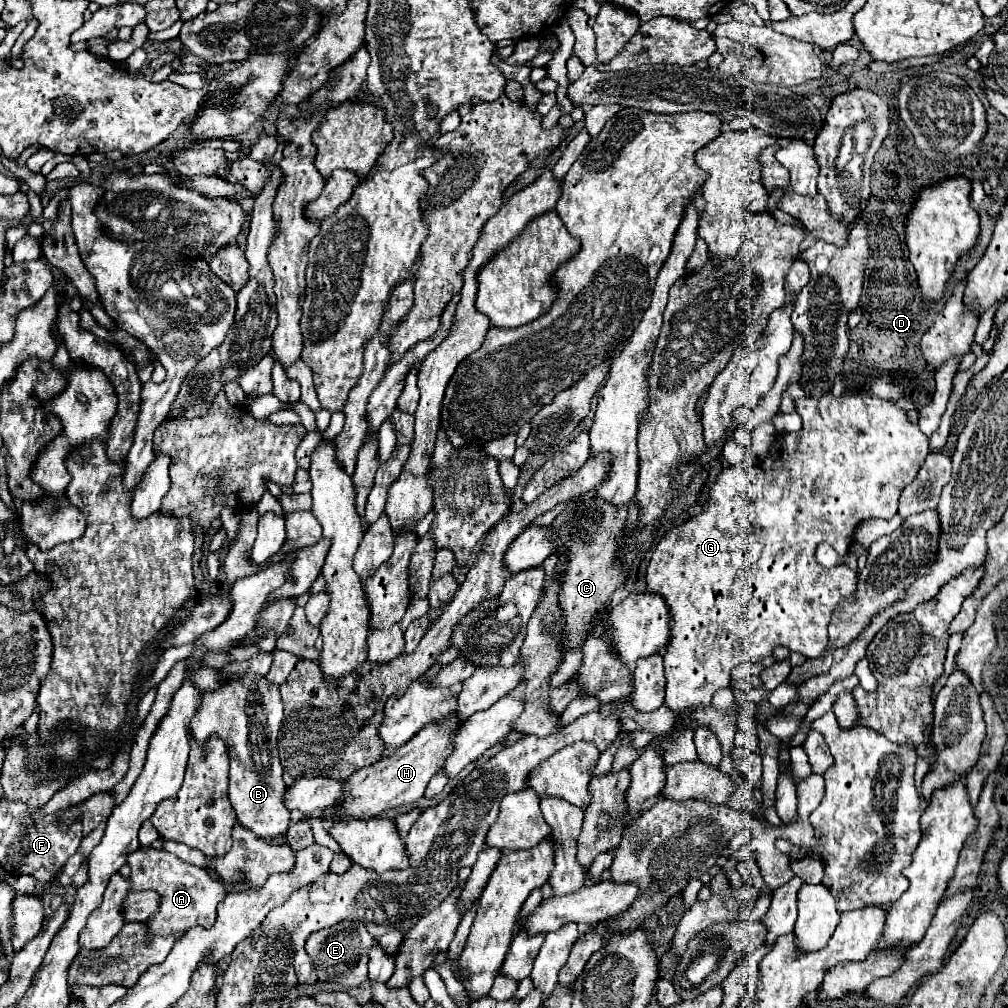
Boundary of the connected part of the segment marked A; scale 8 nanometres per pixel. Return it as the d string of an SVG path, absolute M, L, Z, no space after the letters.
M135 850L127 858L131 866L131 892L137 890L155 890L161 894L161 908L159 912L147 920L149 934L177 934L181 938L185 930L191 926L213 926L217 916L217 902L225 898L225 888L213 880L205 868L197 868L193 864L187 864L179 860L177 856L169 854L167 850Z

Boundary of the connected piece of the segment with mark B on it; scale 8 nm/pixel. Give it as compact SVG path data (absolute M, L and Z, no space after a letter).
M233 678L225 686L221 686L217 692L205 692L205 702L201 702L201 710L197 710L197 718L193 718L193 736L197 744L203 748L209 740L209 736L219 736L227 748L231 758L231 770L229 770L229 800L237 814L239 824L257 834L263 840L273 840L285 836L285 830L291 824L291 810L283 804L287 786L283 782L283 766L279 762L277 754L277 734L283 720L283 704L279 698L279 688L269 686L265 678Z

